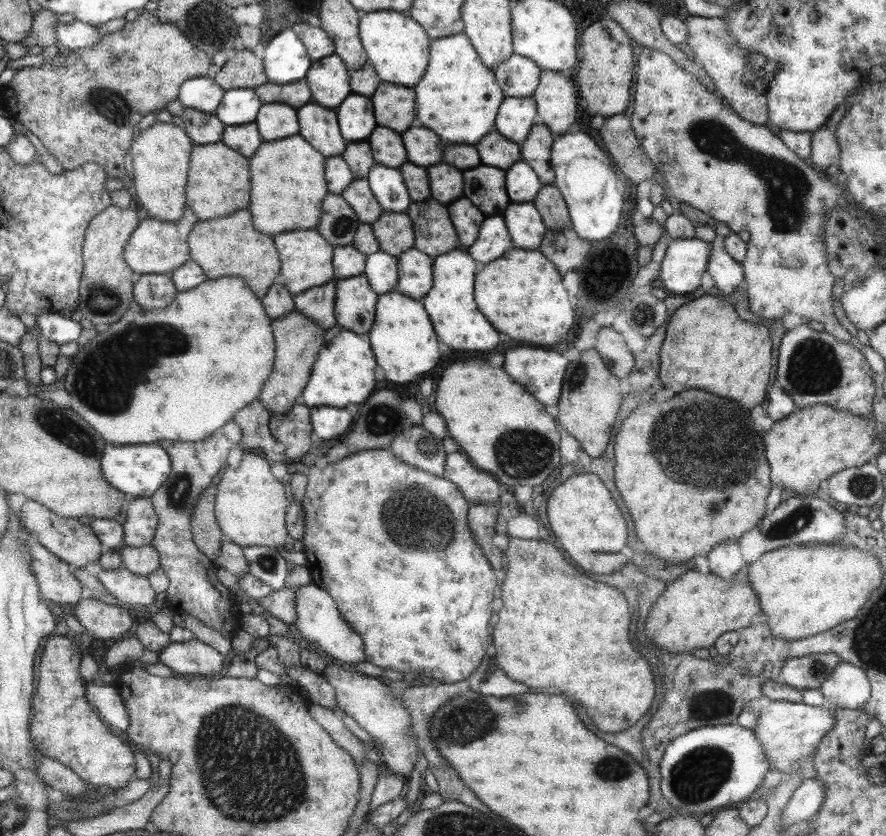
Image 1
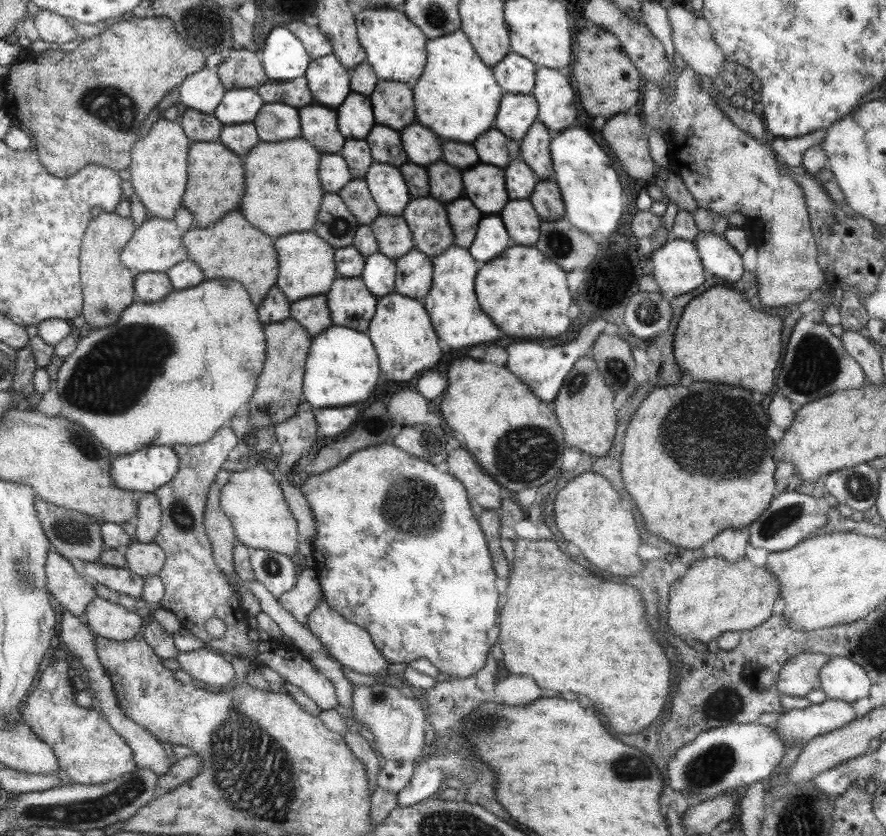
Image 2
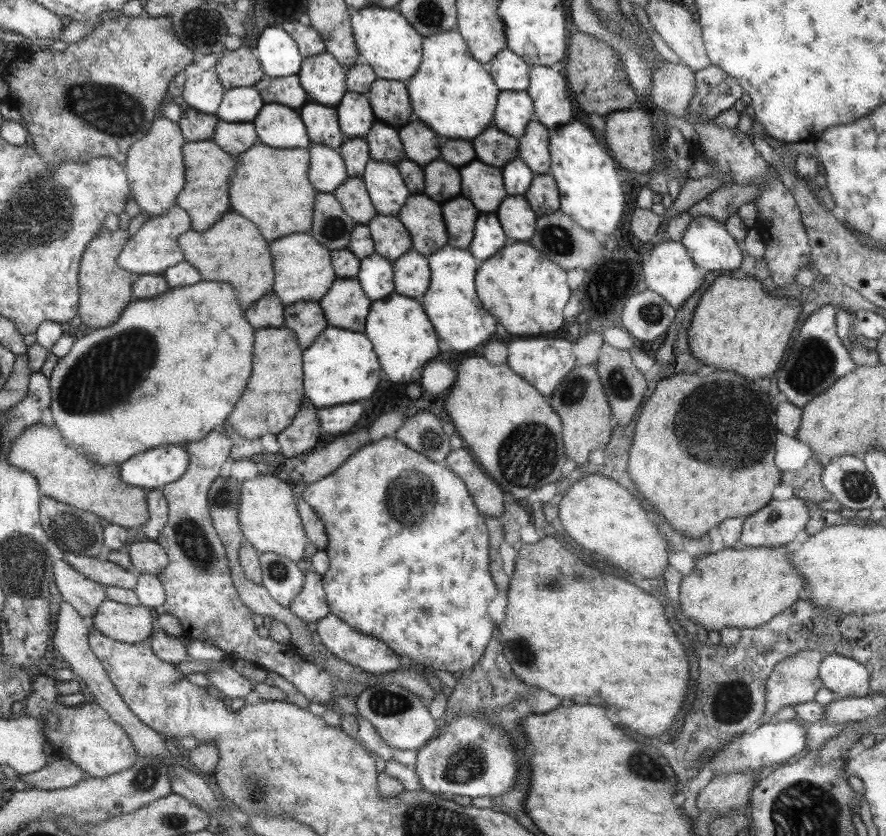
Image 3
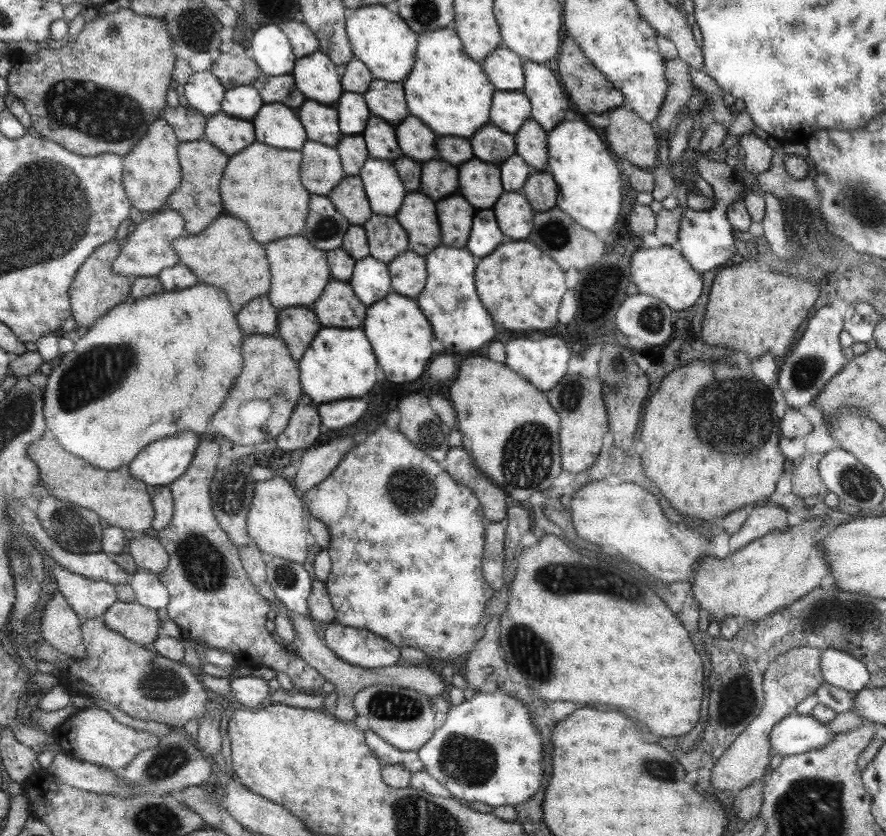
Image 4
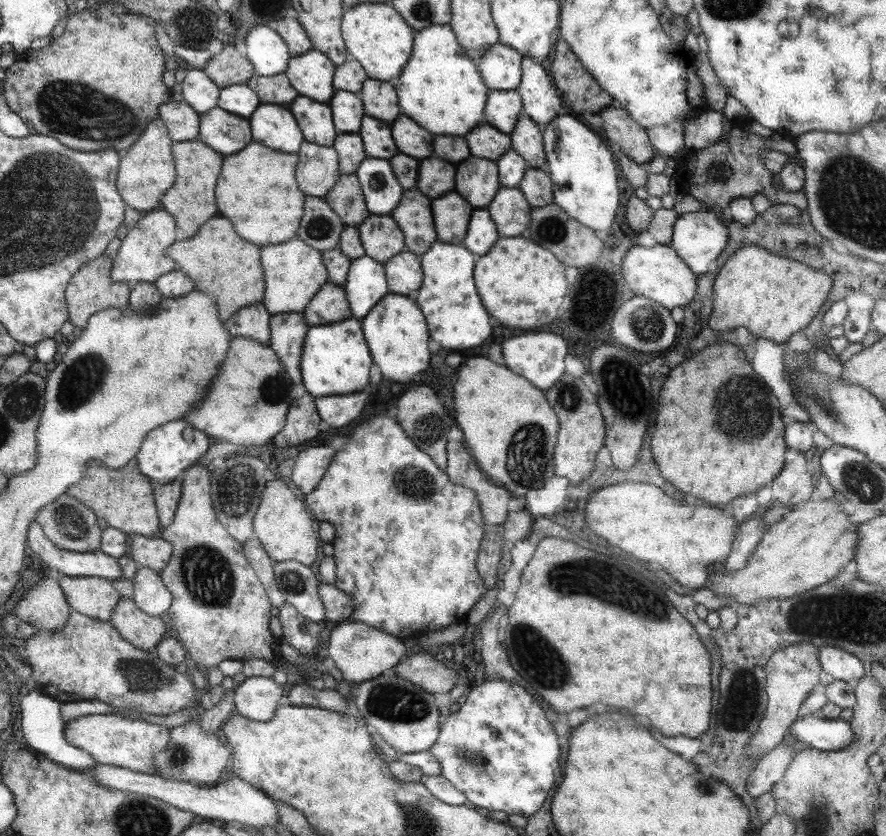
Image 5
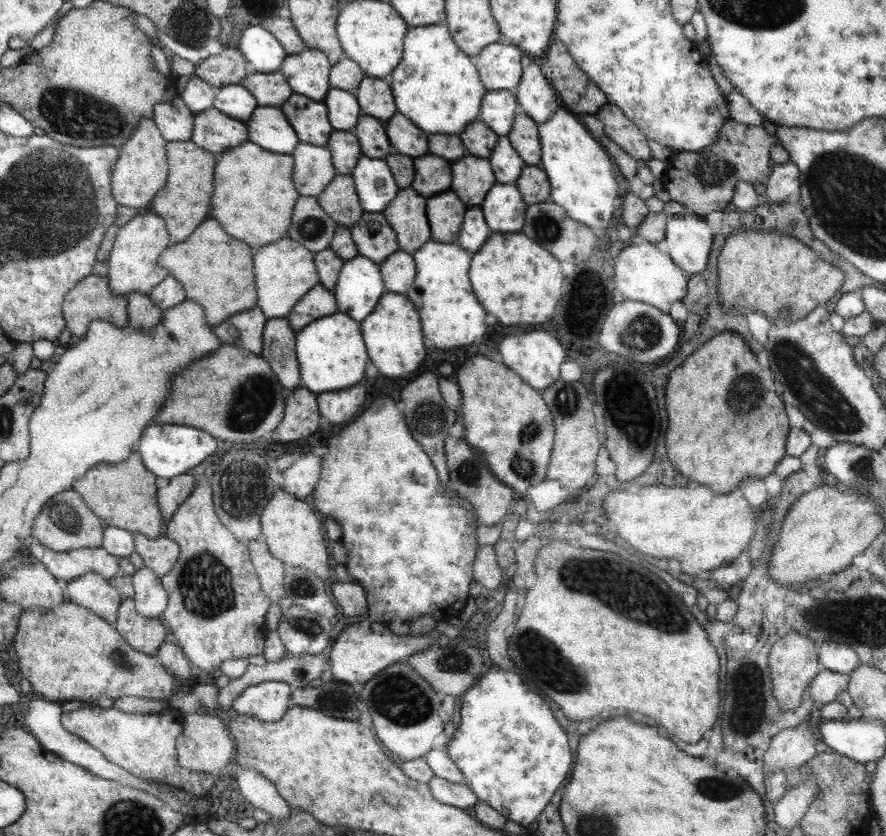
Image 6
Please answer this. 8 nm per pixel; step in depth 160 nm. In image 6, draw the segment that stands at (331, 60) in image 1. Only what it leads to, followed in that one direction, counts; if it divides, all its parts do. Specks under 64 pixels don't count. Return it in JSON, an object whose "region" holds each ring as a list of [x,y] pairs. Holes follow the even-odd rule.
{"region":[[[305,48],[299,54],[286,55],[280,70],[294,94],[310,97],[311,101],[323,102],[325,100],[330,85],[327,84],[329,62],[327,62],[326,53]]]}

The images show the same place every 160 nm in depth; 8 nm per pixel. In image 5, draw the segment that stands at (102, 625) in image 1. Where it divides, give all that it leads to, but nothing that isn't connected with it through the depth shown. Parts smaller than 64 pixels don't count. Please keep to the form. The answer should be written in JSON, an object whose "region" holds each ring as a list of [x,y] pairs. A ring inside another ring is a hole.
{"region":[[[122,599],[117,604],[111,622],[122,632],[126,641],[143,652],[157,647],[161,642],[161,634],[165,632],[160,618],[147,616],[131,599]]]}

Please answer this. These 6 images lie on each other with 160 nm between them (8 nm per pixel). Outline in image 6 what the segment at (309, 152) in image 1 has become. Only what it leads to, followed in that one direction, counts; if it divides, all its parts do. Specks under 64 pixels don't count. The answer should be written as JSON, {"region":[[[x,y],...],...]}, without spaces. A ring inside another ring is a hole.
{"region":[[[248,141],[231,152],[225,151],[215,164],[211,218],[219,220],[219,224],[223,224],[237,240],[257,248],[286,237],[299,195],[291,180],[293,166],[290,155],[273,154]]]}

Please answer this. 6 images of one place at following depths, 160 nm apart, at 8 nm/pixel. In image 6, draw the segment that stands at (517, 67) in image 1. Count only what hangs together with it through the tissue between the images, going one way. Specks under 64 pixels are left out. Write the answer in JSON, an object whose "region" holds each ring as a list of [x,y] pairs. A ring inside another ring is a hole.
{"region":[[[495,43],[483,47],[473,63],[487,91],[512,91],[517,90],[519,76],[522,76],[519,60],[522,58],[516,46]]]}

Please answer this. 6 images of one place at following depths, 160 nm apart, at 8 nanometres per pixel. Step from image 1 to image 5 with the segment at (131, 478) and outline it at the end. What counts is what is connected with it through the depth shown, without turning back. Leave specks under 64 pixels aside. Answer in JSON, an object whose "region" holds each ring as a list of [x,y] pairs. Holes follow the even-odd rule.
{"region":[[[185,419],[173,420],[154,428],[143,439],[134,459],[137,461],[140,471],[145,473],[152,484],[169,484],[174,479],[180,478],[186,468],[202,461],[207,452],[207,446],[209,446],[209,438],[206,433],[196,429]]]}

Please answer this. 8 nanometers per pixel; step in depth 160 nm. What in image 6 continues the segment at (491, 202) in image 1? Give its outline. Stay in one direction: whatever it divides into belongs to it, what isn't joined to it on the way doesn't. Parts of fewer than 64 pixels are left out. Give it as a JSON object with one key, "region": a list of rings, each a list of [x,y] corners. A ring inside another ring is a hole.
{"region":[[[465,154],[462,159],[452,162],[451,172],[454,179],[451,181],[450,190],[468,207],[479,207],[483,199],[486,198],[487,191],[497,184],[497,178],[490,168],[490,162],[487,159],[477,158],[472,155]]]}

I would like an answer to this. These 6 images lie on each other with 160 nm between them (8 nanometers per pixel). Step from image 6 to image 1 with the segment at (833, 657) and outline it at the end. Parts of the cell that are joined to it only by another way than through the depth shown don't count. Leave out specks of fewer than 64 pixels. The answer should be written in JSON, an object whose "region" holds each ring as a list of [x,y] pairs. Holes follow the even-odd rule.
{"region":[[[840,661],[822,682],[820,691],[830,707],[856,710],[863,708],[870,698],[870,681],[862,668]]]}

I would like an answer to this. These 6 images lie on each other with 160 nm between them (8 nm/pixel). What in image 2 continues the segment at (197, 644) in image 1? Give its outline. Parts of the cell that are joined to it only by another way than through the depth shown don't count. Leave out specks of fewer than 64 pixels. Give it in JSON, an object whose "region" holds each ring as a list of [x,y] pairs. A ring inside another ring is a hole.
{"region":[[[211,648],[181,652],[174,659],[177,661],[178,668],[185,671],[192,679],[218,687],[232,684],[234,672],[231,663],[225,661],[220,652],[213,651]]]}

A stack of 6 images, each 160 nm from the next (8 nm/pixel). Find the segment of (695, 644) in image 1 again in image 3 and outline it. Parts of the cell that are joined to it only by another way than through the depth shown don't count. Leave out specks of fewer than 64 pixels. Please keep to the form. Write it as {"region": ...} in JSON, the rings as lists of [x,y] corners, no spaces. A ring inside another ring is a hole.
{"region":[[[783,546],[736,547],[722,549],[713,554],[695,560],[690,574],[683,577],[679,586],[679,609],[693,624],[703,626],[706,631],[720,631],[722,628],[755,628],[770,623],[776,615],[790,608],[798,598],[798,592],[804,589],[806,582],[802,574],[790,564],[789,553]]]}

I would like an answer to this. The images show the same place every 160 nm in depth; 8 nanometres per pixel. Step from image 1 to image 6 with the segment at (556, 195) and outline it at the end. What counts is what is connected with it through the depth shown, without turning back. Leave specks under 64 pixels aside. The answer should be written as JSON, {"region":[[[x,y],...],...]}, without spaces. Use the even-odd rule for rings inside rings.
{"region":[[[525,165],[514,184],[528,205],[542,203],[550,198],[549,178],[539,166]]]}

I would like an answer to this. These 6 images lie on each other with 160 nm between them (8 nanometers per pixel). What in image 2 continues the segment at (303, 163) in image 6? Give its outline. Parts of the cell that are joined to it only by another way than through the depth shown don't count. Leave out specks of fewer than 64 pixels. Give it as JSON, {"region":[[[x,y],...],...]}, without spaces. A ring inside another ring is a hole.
{"region":[[[322,153],[318,178],[325,193],[336,193],[351,181],[349,166],[338,153]]]}

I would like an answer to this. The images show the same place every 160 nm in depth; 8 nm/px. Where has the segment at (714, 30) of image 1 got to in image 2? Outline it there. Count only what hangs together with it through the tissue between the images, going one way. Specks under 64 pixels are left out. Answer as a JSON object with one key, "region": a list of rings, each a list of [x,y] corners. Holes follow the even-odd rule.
{"region":[[[666,6],[671,25],[674,51],[697,74],[715,78],[726,57],[715,42],[710,24],[704,18],[693,18],[685,6]]]}

